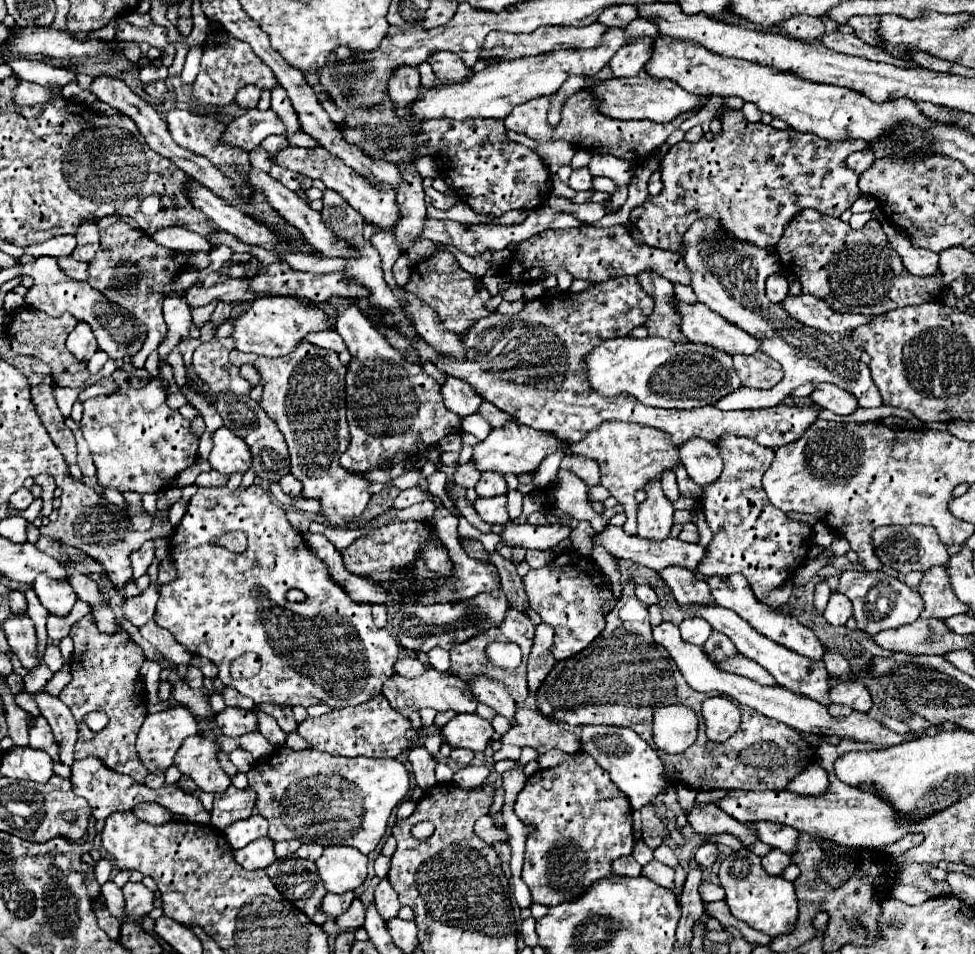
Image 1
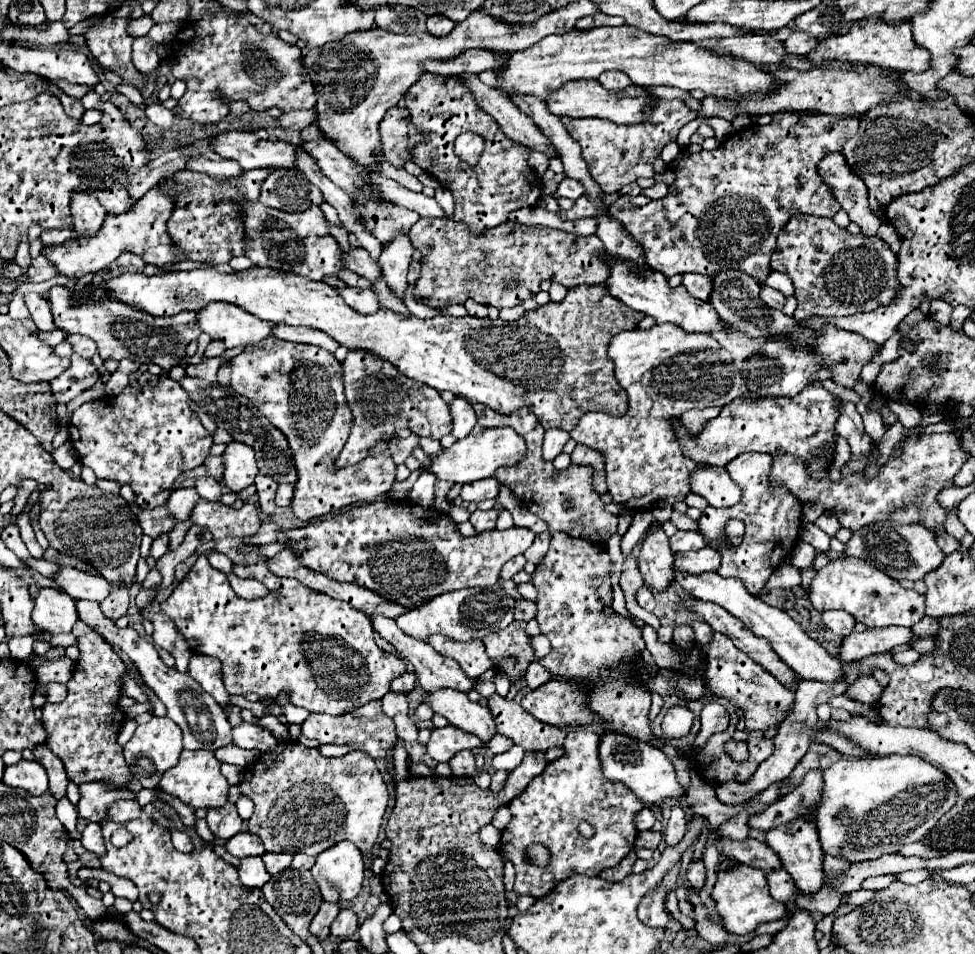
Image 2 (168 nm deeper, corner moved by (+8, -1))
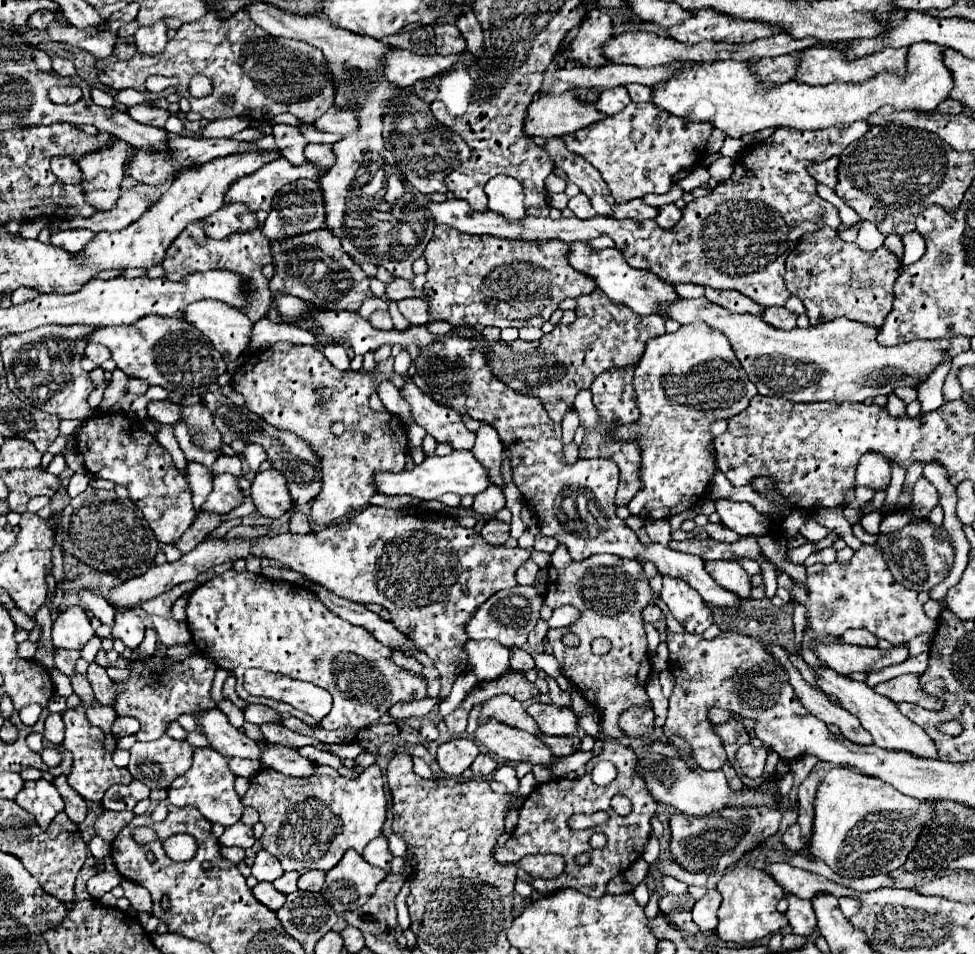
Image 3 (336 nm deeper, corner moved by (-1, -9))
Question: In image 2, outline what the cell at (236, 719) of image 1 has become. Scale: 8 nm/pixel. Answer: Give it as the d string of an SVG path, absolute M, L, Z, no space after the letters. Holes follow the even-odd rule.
M243 723L239 727L233 727L233 745L267 753L267 751L275 751L279 741L273 737L273 733L269 729L265 729L261 725Z

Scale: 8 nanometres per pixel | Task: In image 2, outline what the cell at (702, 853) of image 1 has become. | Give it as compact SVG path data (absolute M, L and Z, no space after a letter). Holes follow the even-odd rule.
M703 861L689 863L689 867L687 867L687 879L691 881L691 885L693 885L695 891L701 891L701 889L705 887L705 879L707 879L707 875L705 875Z

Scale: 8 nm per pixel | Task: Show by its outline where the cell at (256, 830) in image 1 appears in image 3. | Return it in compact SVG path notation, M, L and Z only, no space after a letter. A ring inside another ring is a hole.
M264 849L256 853L254 863L252 863L252 875L258 881L274 881L282 875L282 865L274 855L268 855Z

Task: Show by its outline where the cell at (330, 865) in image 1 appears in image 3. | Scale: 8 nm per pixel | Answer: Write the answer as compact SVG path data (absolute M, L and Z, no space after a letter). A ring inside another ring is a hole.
M348 851L340 863L326 873L322 895L336 913L354 911L368 901L384 877L386 873L366 863L360 853Z

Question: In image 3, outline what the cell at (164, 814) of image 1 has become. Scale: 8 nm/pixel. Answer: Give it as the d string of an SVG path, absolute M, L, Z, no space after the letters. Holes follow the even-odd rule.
M104 811L96 823L96 835L100 835L104 841L112 843L112 839L116 839L116 835L134 819L132 811Z

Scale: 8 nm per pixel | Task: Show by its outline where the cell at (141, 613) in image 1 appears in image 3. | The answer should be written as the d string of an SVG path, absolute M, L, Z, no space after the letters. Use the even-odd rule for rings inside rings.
M154 616L152 621L161 643L167 647L186 644L192 640L192 635L185 622L159 616Z

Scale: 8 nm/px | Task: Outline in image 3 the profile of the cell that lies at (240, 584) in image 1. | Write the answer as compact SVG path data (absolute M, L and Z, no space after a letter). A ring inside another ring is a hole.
M228 569L190 593L186 623L200 655L236 677L238 697L246 703L260 703L280 713L290 713L308 725L316 723L308 713L296 711L282 701L252 697L242 687L244 671L260 667L324 687L334 697L330 713L320 721L324 729L364 729L388 713L394 703L426 697L424 677L392 663L392 651L378 643L374 635L364 627L340 619L314 593L284 581L270 581L264 575Z

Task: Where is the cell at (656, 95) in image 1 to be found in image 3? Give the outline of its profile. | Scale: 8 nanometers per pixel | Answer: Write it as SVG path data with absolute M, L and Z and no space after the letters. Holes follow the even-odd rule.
M574 91L556 97L538 97L526 109L524 131L534 137L562 137L592 123L602 121L606 115L596 109L594 101L582 101Z

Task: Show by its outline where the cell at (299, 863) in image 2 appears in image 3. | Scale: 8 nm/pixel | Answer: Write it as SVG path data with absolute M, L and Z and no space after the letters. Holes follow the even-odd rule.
M306 871L304 875L300 875L298 879L298 889L300 891L320 891L322 883L324 883L326 873L324 871Z

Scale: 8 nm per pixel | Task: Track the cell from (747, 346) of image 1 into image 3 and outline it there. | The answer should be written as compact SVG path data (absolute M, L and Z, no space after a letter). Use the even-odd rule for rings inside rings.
M572 243L572 251L570 251L570 263L572 267L576 267L578 271L590 275L598 289L602 289L608 299L612 303L622 303L626 307L630 307L634 313L638 315L648 315L648 313L658 313L664 319L668 319L664 307L672 305L676 301L680 301L680 295L676 293L676 289L668 283L664 283L664 279L660 279L658 275L654 275L652 271L644 271L644 269L634 269L626 263L626 259L620 255L620 251L616 249L602 249L602 251L594 251L592 247L588 247L586 243Z

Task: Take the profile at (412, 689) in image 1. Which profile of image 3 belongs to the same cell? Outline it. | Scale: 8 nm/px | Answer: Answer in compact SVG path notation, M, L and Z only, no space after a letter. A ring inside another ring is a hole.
M496 719L482 721L474 733L474 741L484 745L490 755L506 761L528 761L532 765L544 765L554 757L550 749L534 735L508 727Z

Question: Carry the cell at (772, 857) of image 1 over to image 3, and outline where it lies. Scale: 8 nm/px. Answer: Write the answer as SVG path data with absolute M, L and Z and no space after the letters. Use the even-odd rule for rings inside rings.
M792 893L786 895L786 901L788 901L786 917L788 917L794 933L808 935L816 927L816 917L814 917L812 903L808 899L800 899L800 897L792 895Z

